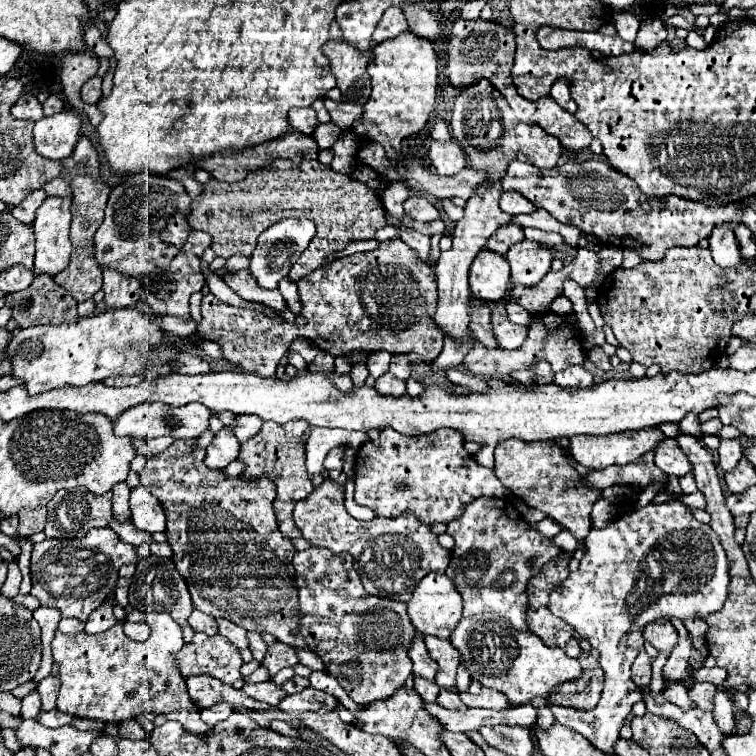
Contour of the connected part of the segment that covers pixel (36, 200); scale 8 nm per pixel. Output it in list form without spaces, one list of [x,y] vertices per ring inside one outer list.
[[[33,190],[19,206],[15,206],[15,208],[11,210],[11,214],[13,214],[19,222],[23,222],[23,224],[31,224],[33,218],[35,218],[35,210],[37,210],[45,200],[47,200],[45,190]]]

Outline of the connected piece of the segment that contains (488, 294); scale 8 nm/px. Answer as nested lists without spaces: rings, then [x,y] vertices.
[[[481,250],[469,270],[471,294],[485,302],[497,302],[505,296],[509,280],[509,264],[491,250]]]

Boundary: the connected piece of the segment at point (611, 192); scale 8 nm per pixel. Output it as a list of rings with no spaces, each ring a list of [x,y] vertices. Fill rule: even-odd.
[[[513,160],[503,178],[503,190],[523,194],[535,208],[545,208],[561,224],[577,226],[601,244],[635,250],[645,262],[663,260],[665,252],[675,246],[697,246],[699,240],[709,238],[713,226],[735,222],[743,212],[737,204],[709,206],[679,196],[647,196],[629,176],[601,160],[569,160],[547,170]]]

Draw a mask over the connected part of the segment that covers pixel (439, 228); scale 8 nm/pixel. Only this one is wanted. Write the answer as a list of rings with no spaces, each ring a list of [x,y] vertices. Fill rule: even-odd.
[[[404,215],[402,218],[402,224],[429,236],[433,236],[435,234],[445,235],[445,224],[440,219],[430,223],[420,223]]]

